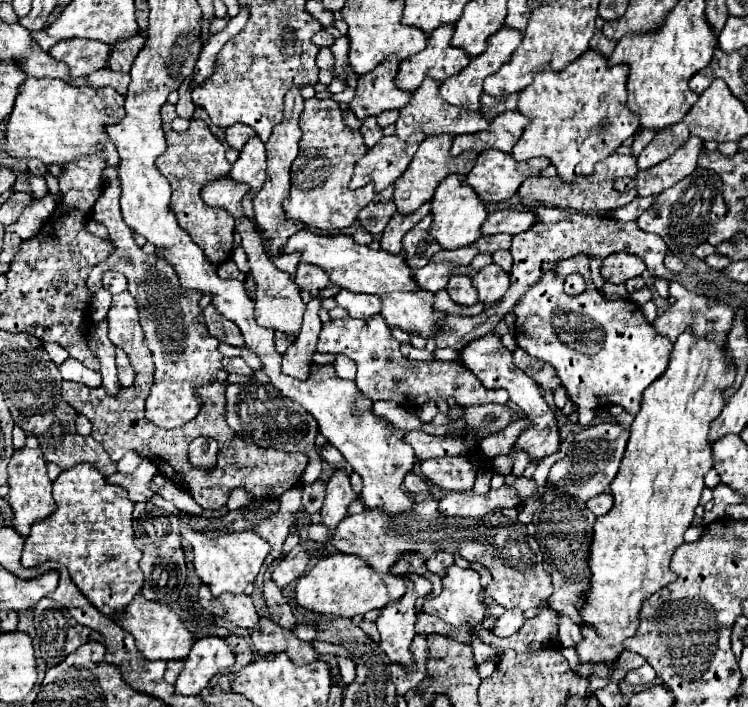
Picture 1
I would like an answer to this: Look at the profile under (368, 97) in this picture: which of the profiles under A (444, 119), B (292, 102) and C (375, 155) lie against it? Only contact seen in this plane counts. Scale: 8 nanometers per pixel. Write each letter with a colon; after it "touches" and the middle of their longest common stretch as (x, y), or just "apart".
A: touches (407, 102)
B: apart
C: apart

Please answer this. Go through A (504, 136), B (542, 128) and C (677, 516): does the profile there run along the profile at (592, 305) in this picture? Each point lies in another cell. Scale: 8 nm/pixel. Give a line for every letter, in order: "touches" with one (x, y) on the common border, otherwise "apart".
A: apart
B: apart
C: touches (656, 379)

